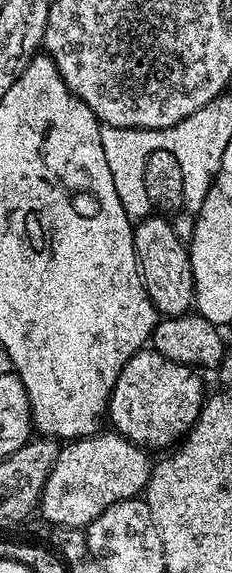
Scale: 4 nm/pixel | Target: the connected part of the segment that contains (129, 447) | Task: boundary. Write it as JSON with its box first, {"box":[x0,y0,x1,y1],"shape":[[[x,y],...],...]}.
{"box":[48,432,152,528],"shape":[[[99,432],[90,437],[75,438],[73,441],[67,441],[59,449],[56,464],[50,469],[48,490],[49,493],[62,494],[62,506],[66,509],[60,521],[63,527],[85,528],[112,504],[123,502],[126,498],[138,498],[145,491],[152,469],[152,459],[149,458],[151,455],[121,433],[111,433]]]}

